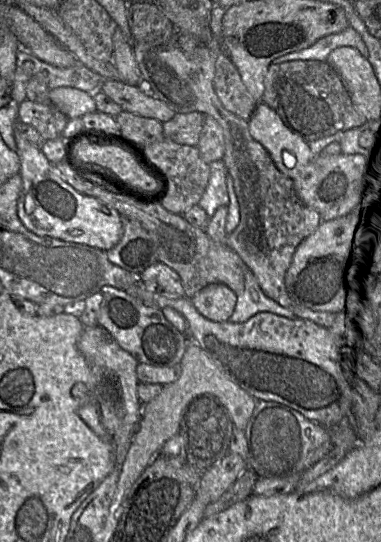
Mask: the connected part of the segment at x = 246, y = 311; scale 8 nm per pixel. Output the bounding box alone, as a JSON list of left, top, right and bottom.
[228,269,297,323]

